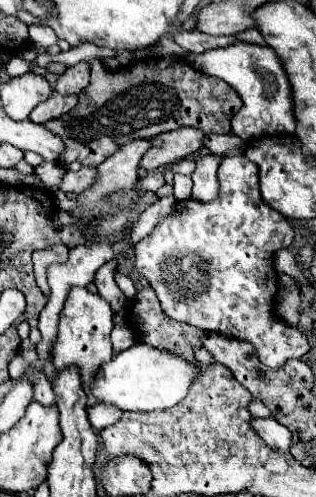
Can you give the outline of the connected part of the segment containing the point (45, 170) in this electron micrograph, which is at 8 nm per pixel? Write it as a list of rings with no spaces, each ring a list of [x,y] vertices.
[[[42,162],[42,164],[38,164],[38,166],[34,168],[34,174],[36,174],[38,178],[42,178],[42,182],[44,182],[46,186],[56,186],[56,184],[60,184],[64,172],[66,172],[66,170],[64,170],[60,164],[56,164],[56,162]]]

